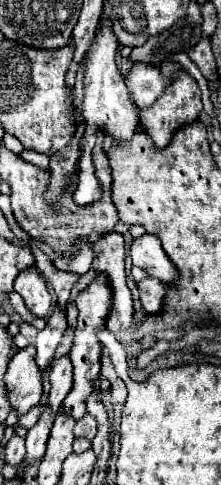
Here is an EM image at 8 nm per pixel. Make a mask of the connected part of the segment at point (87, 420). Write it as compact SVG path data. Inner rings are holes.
M85 414L77 424L75 424L75 436L83 436L83 438L89 438L93 440L95 438L95 430L97 430L97 420L91 416L91 414Z

